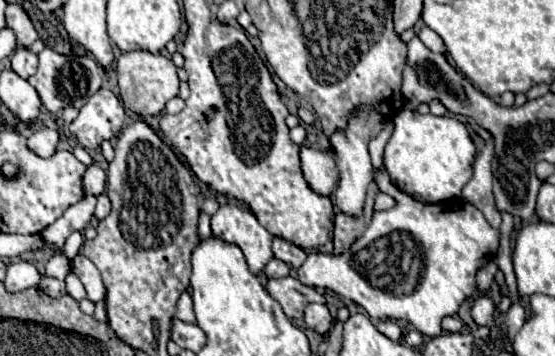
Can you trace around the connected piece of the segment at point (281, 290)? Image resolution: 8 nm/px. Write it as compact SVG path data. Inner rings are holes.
M285 276L285 278L277 278L277 280L271 278L265 288L281 304L283 312L295 320L303 318L303 308L307 304L325 302L323 294L319 294L315 288L301 284L301 280L297 280L295 276Z

